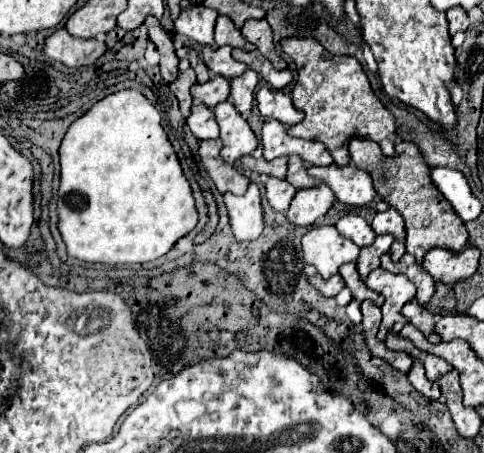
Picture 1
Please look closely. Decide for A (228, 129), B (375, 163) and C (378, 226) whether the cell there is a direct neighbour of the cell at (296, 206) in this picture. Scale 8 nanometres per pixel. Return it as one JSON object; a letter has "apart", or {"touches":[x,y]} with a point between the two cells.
{"A":"apart","B":"apart","C":"apart"}

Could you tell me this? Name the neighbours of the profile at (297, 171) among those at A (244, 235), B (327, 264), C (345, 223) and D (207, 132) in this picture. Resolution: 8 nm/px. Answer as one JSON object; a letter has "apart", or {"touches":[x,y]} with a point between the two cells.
{"A":"apart","B":"apart","C":"apart","D":"apart"}

